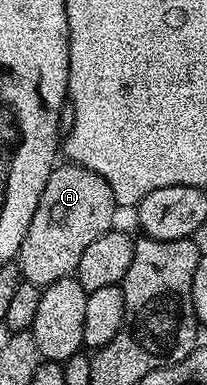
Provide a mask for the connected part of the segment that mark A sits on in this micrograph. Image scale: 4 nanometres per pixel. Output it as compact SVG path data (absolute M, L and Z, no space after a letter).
M64 162L53 168L46 182L46 190L42 190L42 196L38 198L38 210L34 210L34 218L30 218L30 230L26 230L26 238L20 247L18 265L21 277L27 283L43 286L58 282L58 278L63 276L73 275L78 266L78 258L82 258L86 246L90 246L94 238L102 238L102 234L113 231L116 199L118 196L113 185L108 184L104 176L94 174L80 164Z

